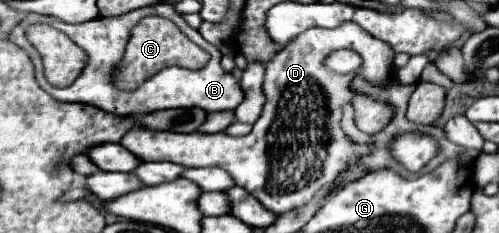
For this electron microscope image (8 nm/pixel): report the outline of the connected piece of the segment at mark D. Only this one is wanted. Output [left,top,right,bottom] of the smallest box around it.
[120,22,394,214]

